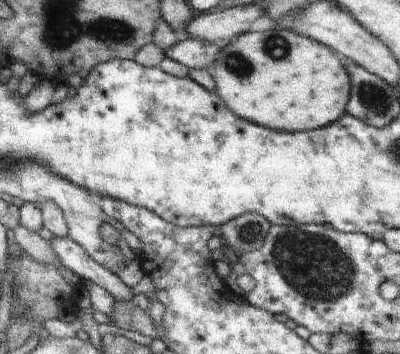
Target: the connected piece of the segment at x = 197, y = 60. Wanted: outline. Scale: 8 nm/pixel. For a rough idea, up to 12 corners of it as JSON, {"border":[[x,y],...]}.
{"border":[[185,38],[164,56],[189,69],[210,71],[224,45]]}

